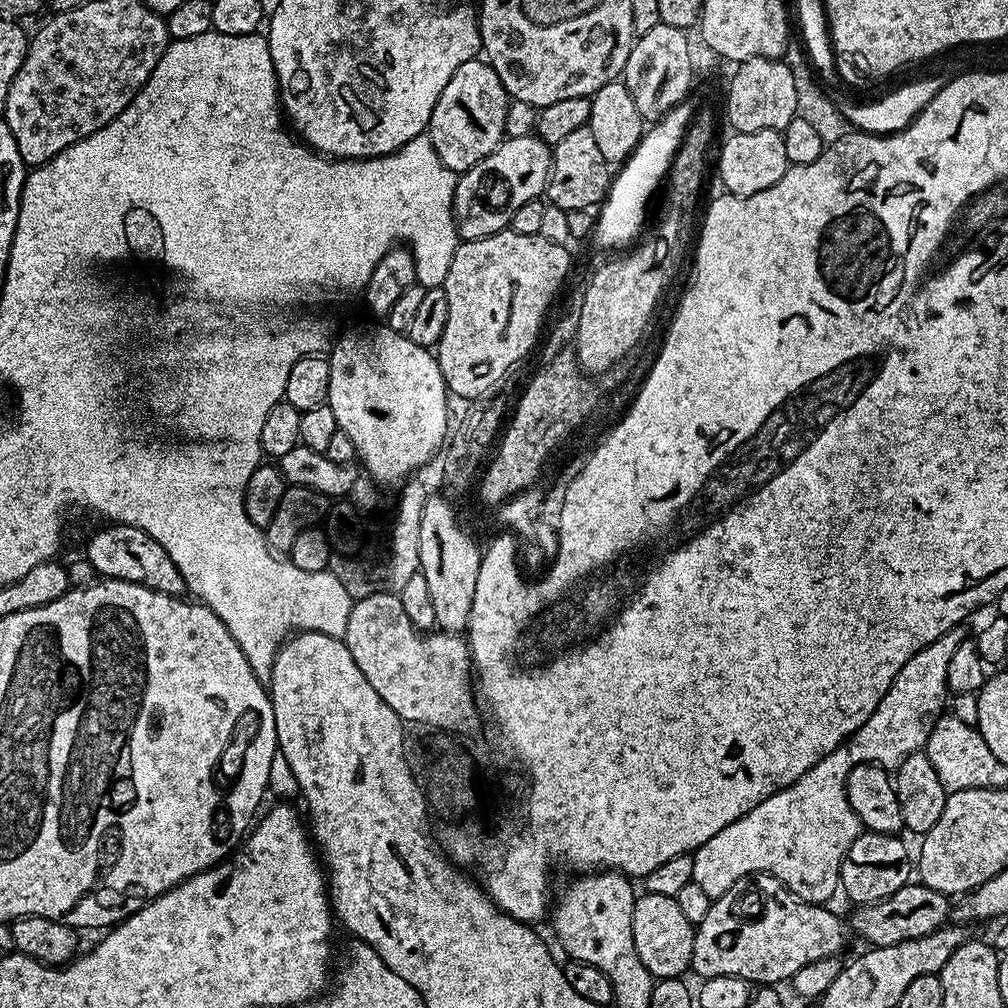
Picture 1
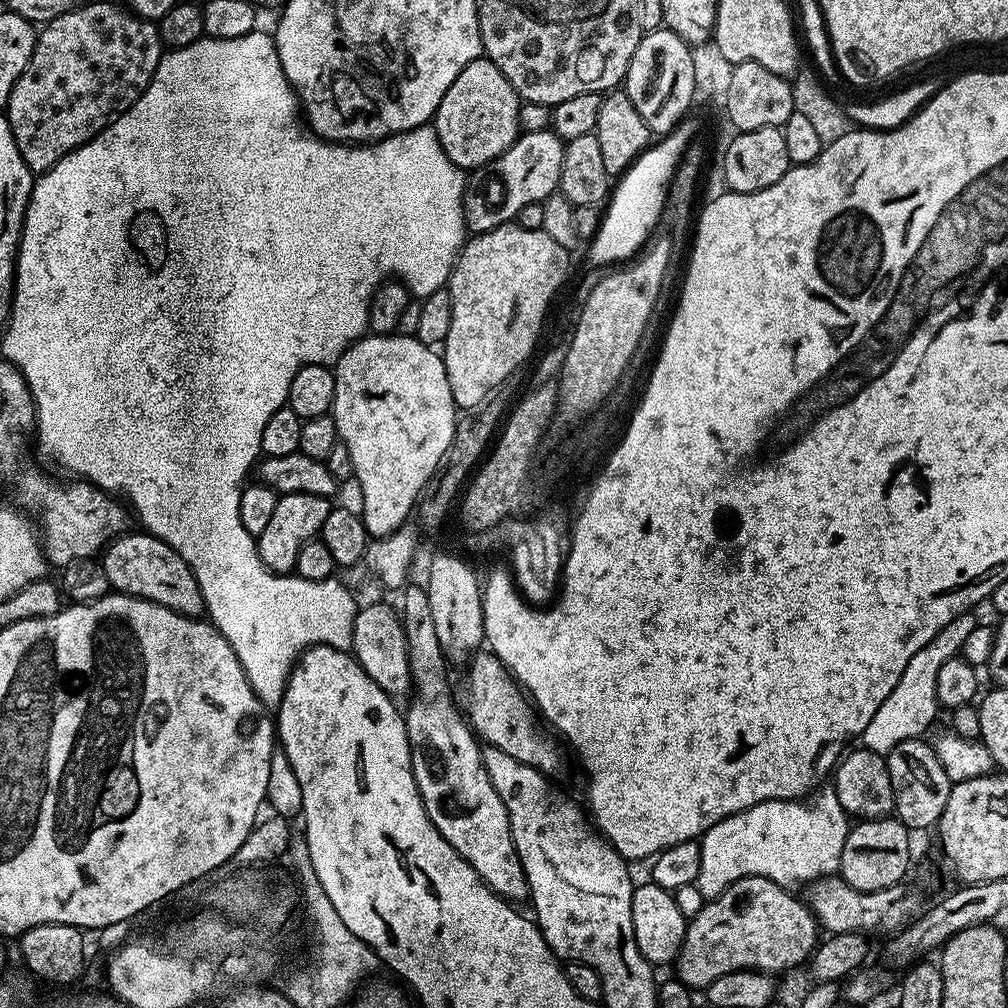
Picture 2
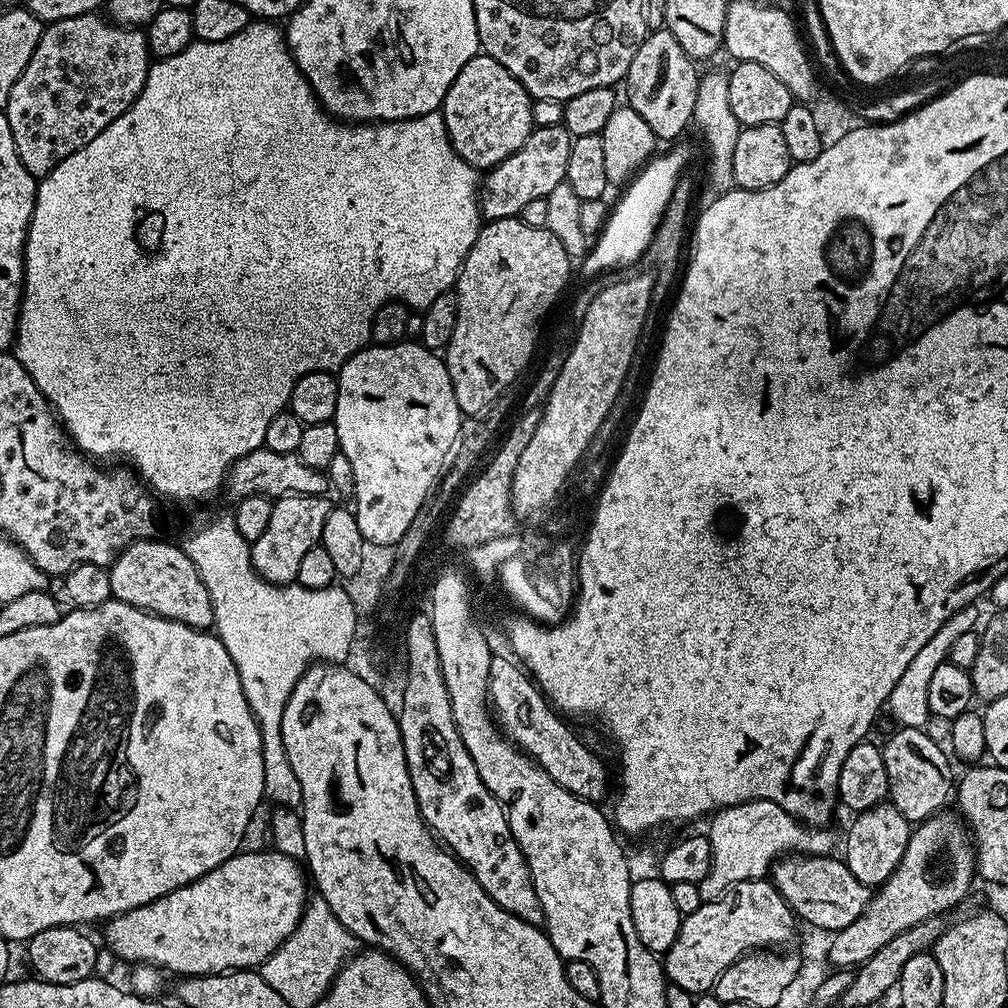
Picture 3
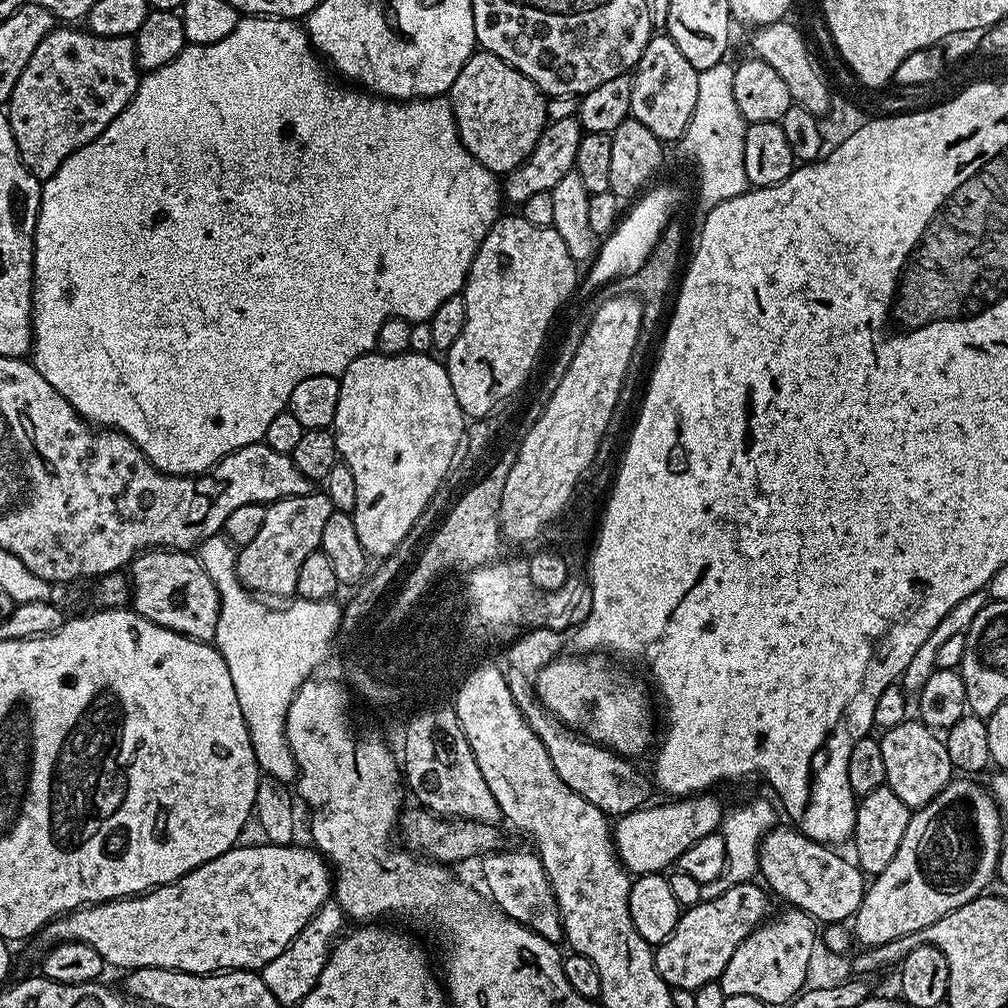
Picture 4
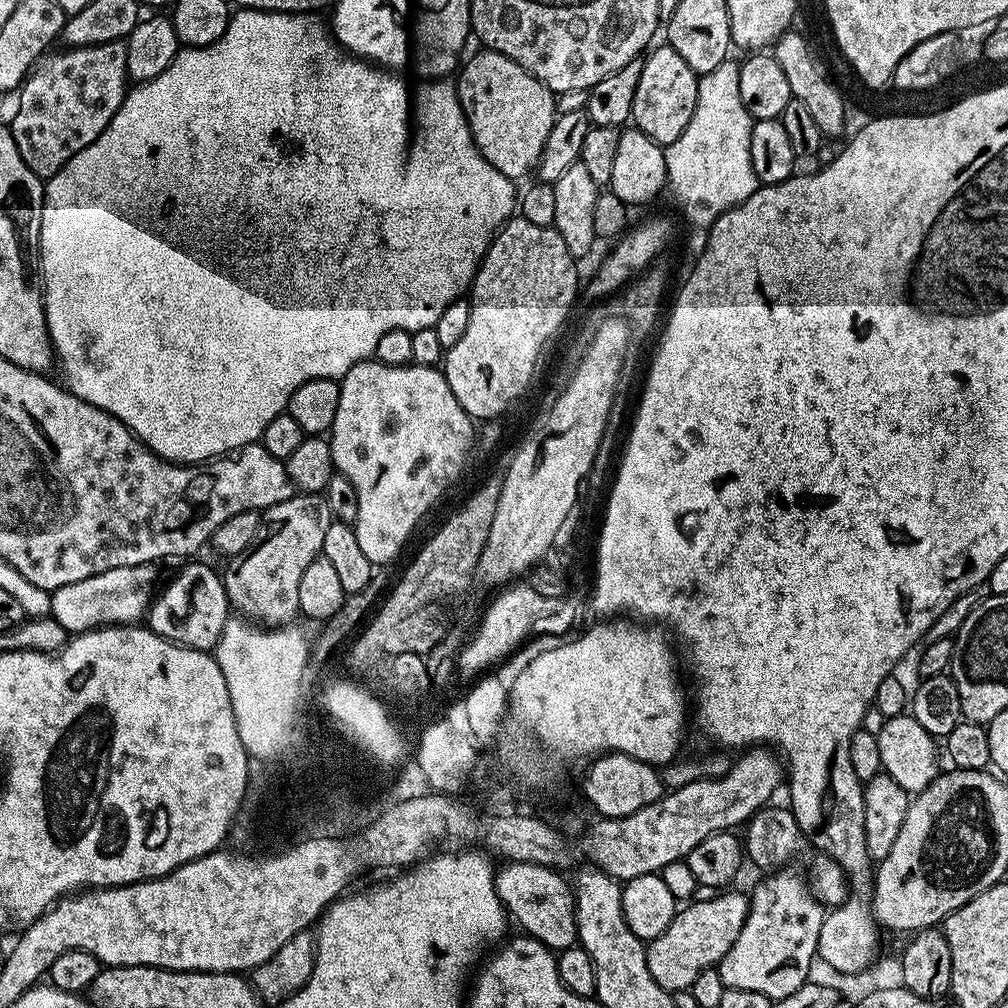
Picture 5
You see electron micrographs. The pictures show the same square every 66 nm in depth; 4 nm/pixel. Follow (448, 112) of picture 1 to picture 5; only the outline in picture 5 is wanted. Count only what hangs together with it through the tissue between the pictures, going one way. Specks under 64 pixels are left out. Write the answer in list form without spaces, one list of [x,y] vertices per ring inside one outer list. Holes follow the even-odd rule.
[[[479,51],[474,53],[469,60],[467,57],[463,61],[454,80],[456,93],[460,99],[466,122],[470,126],[470,134],[474,138],[482,158],[486,158],[486,162],[490,162],[490,166],[494,166],[494,170],[506,174],[513,182],[520,182],[520,179],[531,168],[533,171],[539,165],[542,150],[546,146],[546,138],[550,138],[550,130],[558,115],[557,97],[541,80],[531,76],[518,62],[506,58],[500,52]]]

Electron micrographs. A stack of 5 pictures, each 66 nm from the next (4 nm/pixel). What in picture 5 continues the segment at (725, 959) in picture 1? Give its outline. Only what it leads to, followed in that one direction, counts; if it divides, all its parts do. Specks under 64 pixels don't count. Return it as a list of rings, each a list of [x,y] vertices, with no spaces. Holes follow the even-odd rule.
[[[724,890],[713,900],[700,900],[681,907],[675,918],[647,945],[650,974],[658,986],[673,994],[691,989],[694,978],[708,968],[716,968],[738,938],[738,930],[746,922],[749,897],[733,890]]]

